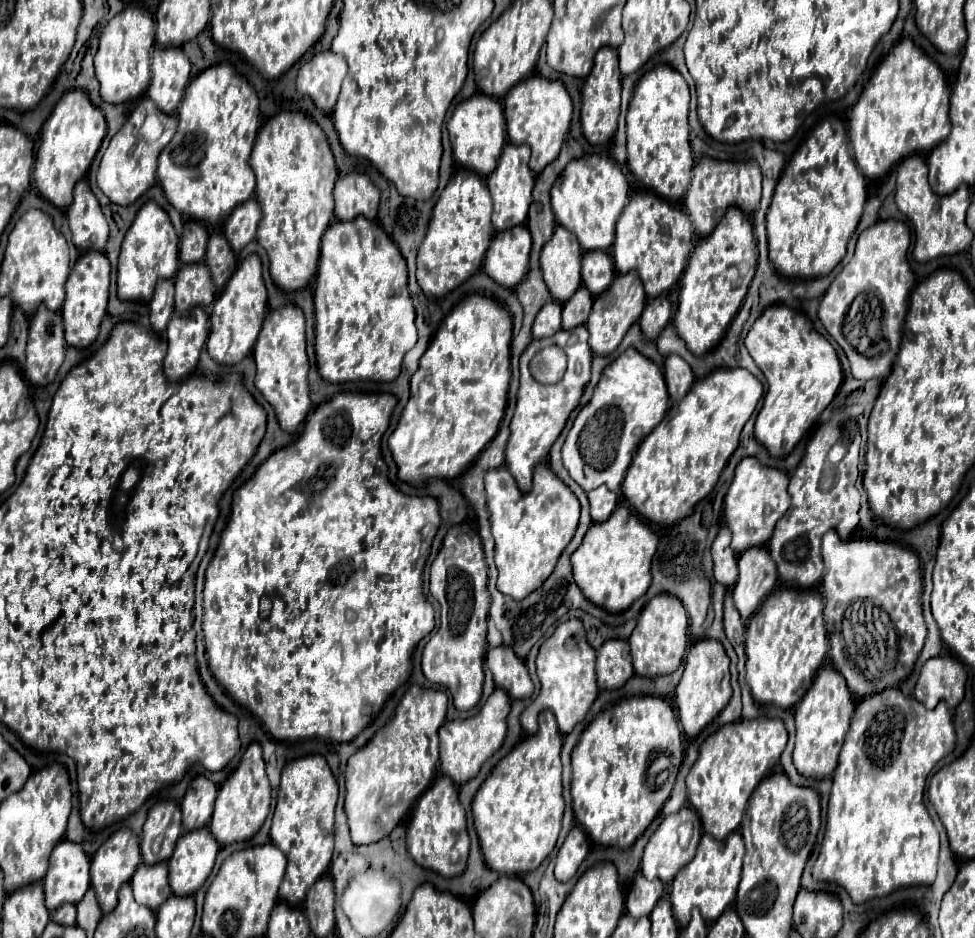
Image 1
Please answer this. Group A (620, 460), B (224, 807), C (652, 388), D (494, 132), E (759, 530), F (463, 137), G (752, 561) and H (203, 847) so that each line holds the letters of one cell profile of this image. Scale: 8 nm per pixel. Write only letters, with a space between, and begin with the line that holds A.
A C
B
D F
E
G
H

